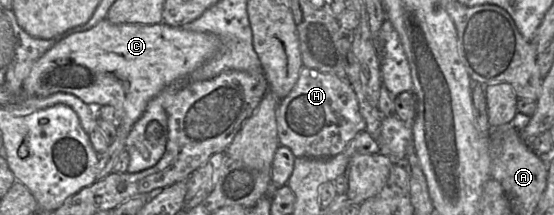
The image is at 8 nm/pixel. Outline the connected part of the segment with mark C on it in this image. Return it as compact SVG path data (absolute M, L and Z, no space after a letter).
M104 18L89 30L73 33L61 39L41 56L24 80L22 93L24 97L46 97L59 92L68 93L93 108L110 105L116 109L120 125L115 140L104 154L99 155L98 181L113 172L114 164L125 148L130 130L143 114L148 102L170 84L195 71L217 51L218 41L209 33L190 31L163 22L155 25L114 24Z

